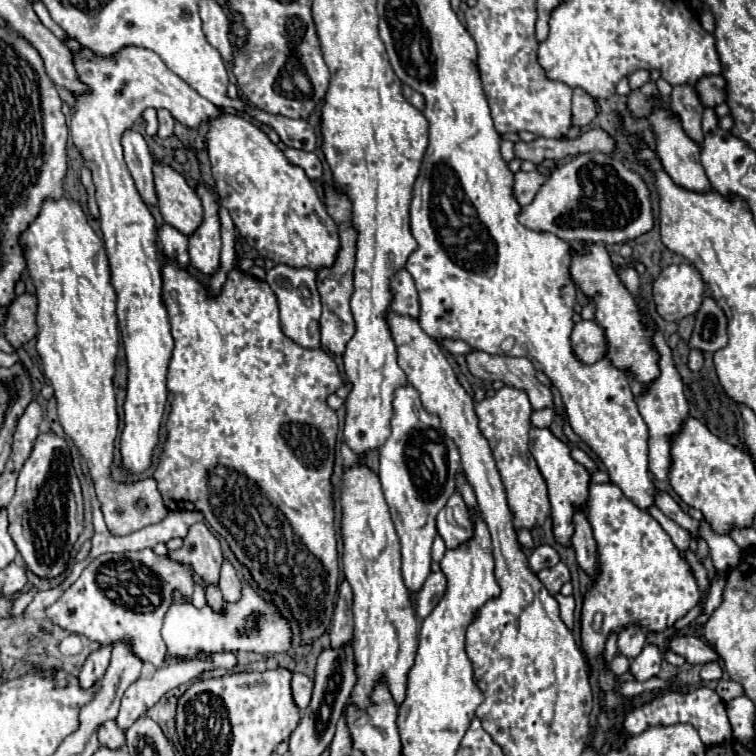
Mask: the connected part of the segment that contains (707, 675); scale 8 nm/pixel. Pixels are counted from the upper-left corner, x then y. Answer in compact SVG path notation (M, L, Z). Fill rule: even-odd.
M717 662L703 664L703 668L701 668L701 678L703 678L705 682L709 682L709 680L719 680L721 674L723 674L723 670L721 670L721 666L719 666Z

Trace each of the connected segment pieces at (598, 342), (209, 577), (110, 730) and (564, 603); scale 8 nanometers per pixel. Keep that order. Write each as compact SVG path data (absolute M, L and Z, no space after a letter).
M581 320L571 332L571 342L577 358L585 364L597 362L607 352L607 340L603 328L595 320Z
M193 524L183 538L183 546L169 554L173 560L187 562L205 584L217 584L223 564L223 552L219 540L207 528L207 524Z
M107 720L103 722L103 726L99 726L99 742L107 748L123 748L125 746L125 732L117 726L115 720Z
M557 594L555 600L559 602L559 612L561 612L561 620L565 622L567 628L573 628L573 610L575 610L575 602L573 596L563 596Z

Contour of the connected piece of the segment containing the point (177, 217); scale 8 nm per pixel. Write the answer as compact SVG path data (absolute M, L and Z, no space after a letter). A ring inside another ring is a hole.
M159 160L153 162L153 178L163 220L187 236L193 234L201 226L203 218L197 194L175 168Z

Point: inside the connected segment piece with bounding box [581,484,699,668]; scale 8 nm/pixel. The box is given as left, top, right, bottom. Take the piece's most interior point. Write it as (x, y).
(643, 579)

